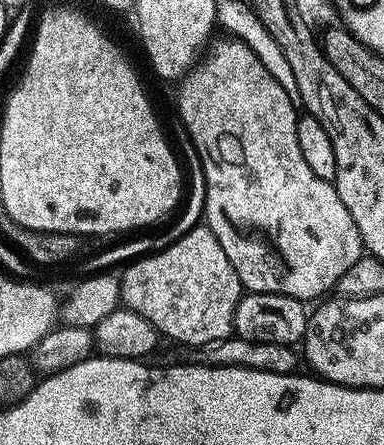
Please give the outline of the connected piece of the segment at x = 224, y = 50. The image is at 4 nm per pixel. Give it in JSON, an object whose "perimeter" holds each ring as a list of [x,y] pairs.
{"perimeter":[[[236,38],[227,39],[229,40],[217,41],[208,50],[207,57],[203,61],[200,59],[182,77],[181,83],[178,85],[178,87],[180,86],[179,116],[183,119],[180,121],[182,127],[186,128],[188,135],[191,136],[193,146],[199,156],[201,169],[204,172],[204,182],[207,189],[207,199],[203,208],[206,227],[211,229],[217,242],[221,242],[221,250],[225,250],[225,258],[229,258],[237,278],[243,283],[247,292],[276,292],[282,296],[292,296],[294,300],[310,302],[310,300],[316,299],[315,301],[318,301],[320,298],[326,297],[330,293],[327,291],[338,285],[345,270],[349,270],[349,266],[353,266],[353,262],[357,262],[357,258],[364,255],[363,239],[357,230],[357,222],[353,222],[353,214],[349,214],[349,210],[345,210],[345,202],[341,202],[334,183],[325,178],[317,178],[317,174],[313,174],[309,162],[305,162],[305,157],[301,154],[301,145],[297,143],[299,116],[297,111],[295,112],[296,101],[291,100],[289,94],[285,94],[285,90],[281,90],[281,82],[277,82],[277,78],[273,78],[273,74],[269,74],[269,70],[261,62],[261,58],[253,52],[246,41]]]}

